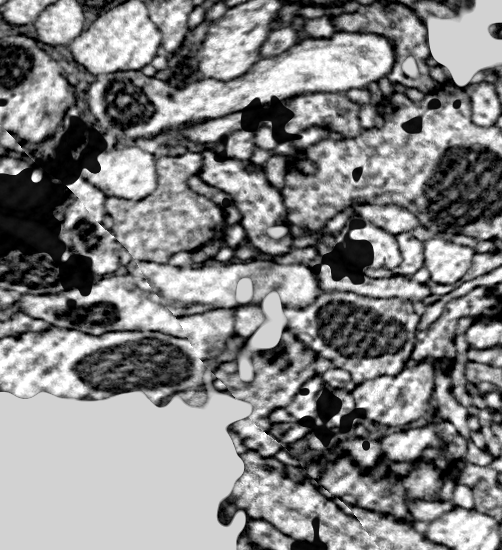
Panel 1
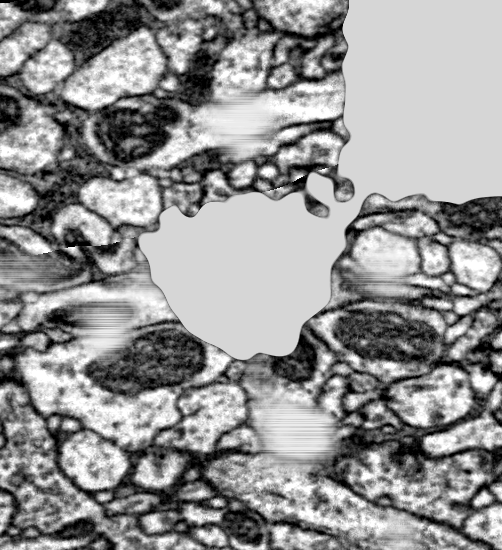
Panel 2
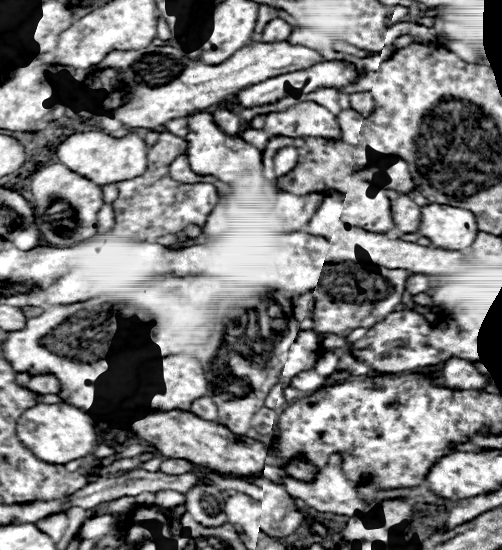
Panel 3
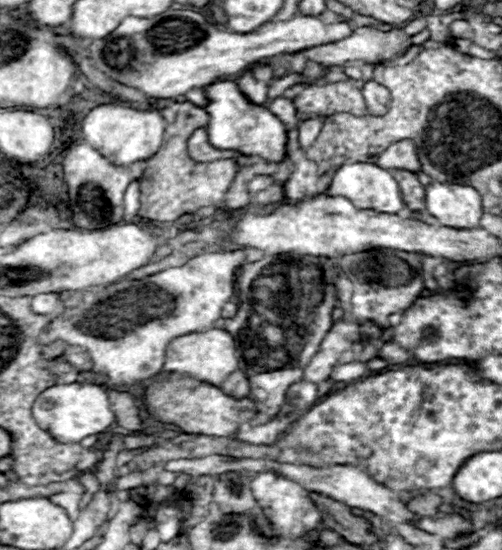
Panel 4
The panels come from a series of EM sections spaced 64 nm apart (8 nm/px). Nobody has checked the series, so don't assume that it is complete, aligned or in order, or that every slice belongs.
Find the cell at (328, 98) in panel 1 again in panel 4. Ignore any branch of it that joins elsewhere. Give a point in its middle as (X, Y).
(339, 97)

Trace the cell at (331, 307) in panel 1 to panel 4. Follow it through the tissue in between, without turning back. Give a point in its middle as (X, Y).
(382, 281)

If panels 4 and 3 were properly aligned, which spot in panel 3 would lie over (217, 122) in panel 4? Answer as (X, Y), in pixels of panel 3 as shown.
(197, 150)

